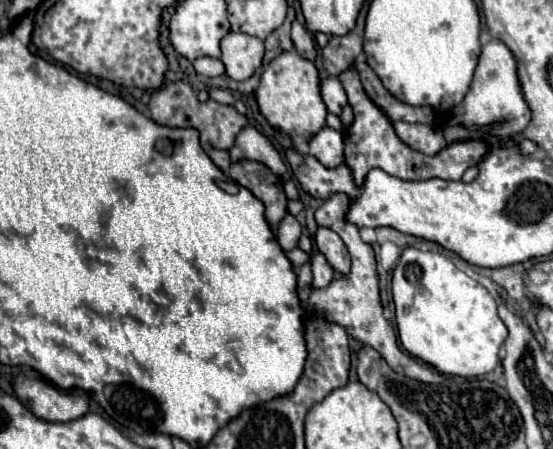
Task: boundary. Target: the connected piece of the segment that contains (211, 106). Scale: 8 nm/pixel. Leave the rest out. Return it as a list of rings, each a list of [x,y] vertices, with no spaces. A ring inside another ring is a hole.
[[[183,80],[165,84],[159,90],[155,90],[151,94],[147,108],[149,108],[151,118],[157,124],[173,126],[173,128],[197,128],[201,132],[201,144],[213,146],[219,150],[229,150],[235,144],[235,136],[239,134],[239,130],[247,126],[247,118],[241,116],[233,106],[223,106],[223,104],[217,104],[215,100],[199,102],[191,84]]]

